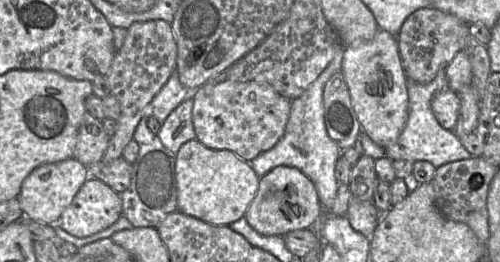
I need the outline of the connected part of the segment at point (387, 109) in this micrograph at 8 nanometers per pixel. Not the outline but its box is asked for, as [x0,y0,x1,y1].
[341,29,408,148]

